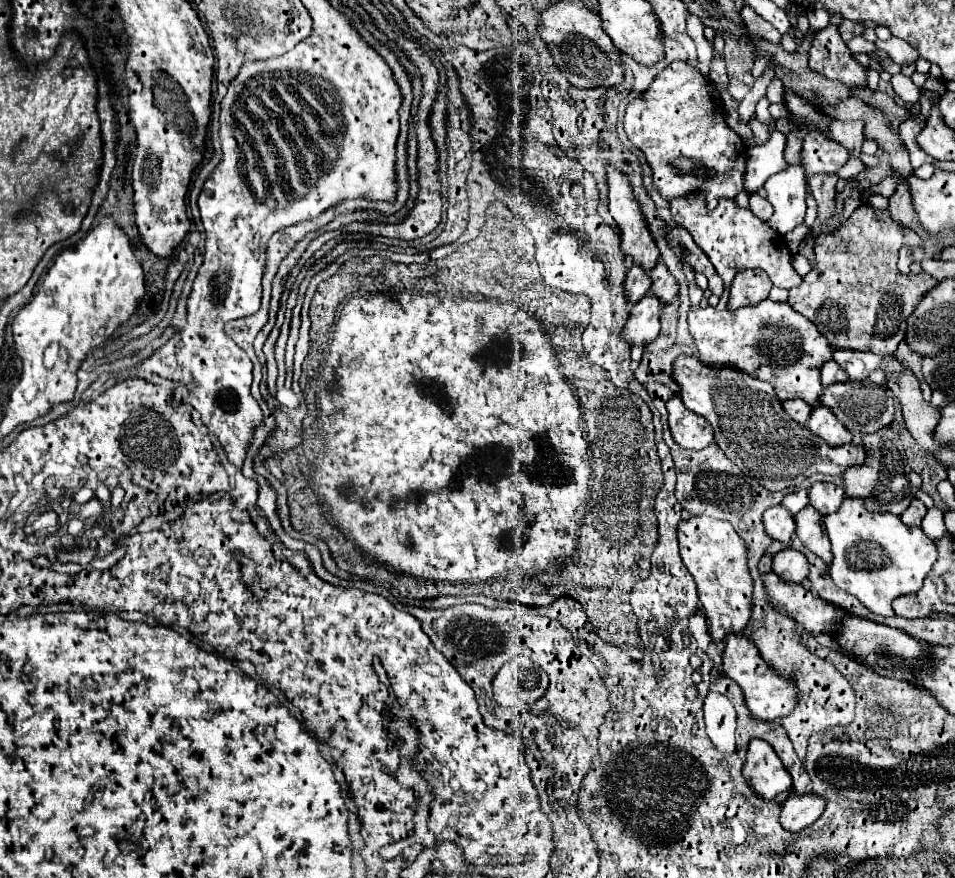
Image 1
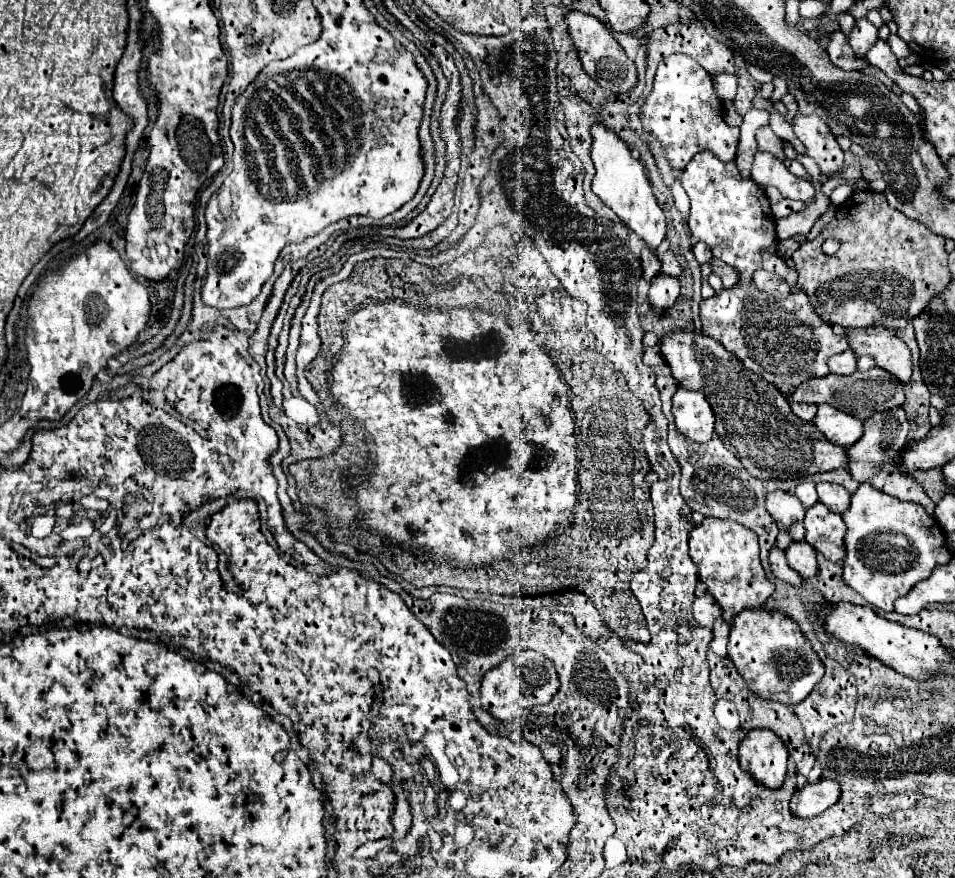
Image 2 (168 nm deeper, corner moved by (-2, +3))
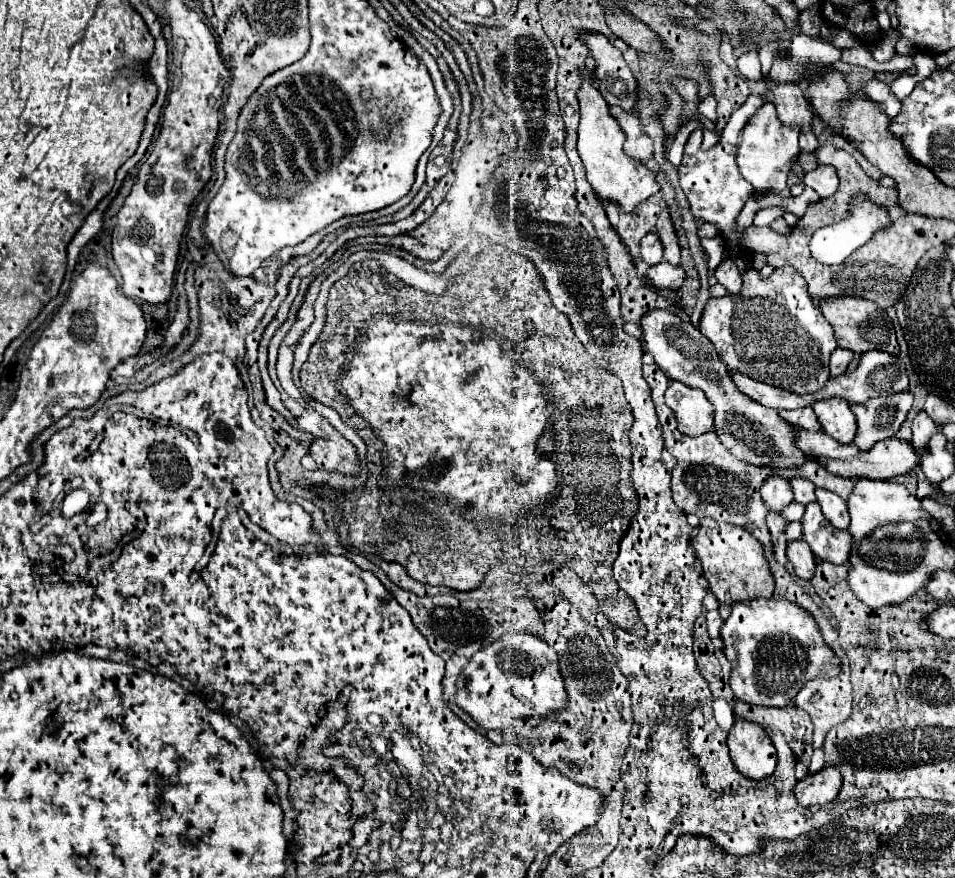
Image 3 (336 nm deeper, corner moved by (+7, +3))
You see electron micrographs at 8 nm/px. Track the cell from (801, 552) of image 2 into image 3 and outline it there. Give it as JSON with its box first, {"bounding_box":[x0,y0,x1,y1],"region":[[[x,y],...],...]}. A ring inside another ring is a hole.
{"bounding_box":[787,540,817,580],"region":[[[793,540],[793,542],[789,542],[789,544],[787,544],[787,560],[791,562],[793,572],[795,572],[799,578],[809,580],[809,578],[813,576],[817,560],[815,560],[815,556],[813,556],[813,552],[811,552],[811,548],[809,548],[807,542],[803,542],[803,540]]]}

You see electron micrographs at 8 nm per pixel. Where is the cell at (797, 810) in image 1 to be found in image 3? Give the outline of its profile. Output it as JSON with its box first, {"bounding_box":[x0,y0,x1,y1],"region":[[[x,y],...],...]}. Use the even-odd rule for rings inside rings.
{"bounding_box":[795,768,841,806],"region":[[[823,768],[817,774],[807,774],[795,786],[795,798],[801,806],[823,806],[837,798],[841,776],[837,768]]]}

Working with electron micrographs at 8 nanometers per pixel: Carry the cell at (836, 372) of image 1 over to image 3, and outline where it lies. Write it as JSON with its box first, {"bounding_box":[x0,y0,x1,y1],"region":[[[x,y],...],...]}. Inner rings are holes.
{"bounding_box":[829,348,853,376],"region":[[[835,348],[833,350],[833,354],[831,354],[831,364],[829,364],[829,368],[831,368],[831,376],[839,376],[839,374],[843,374],[845,370],[847,370],[847,366],[849,366],[849,362],[853,360],[853,352],[847,352],[845,348]]]}

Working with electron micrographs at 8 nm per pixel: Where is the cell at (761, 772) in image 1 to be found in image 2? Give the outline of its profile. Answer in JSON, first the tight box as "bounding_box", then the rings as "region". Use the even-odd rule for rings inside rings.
{"bounding_box":[740,730,788,788],"region":[[[750,730],[740,742],[740,766],[768,788],[780,788],[786,778],[788,750],[770,730]]]}

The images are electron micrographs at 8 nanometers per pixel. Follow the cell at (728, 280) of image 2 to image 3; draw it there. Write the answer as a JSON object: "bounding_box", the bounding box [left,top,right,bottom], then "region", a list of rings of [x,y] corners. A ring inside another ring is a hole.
{"bounding_box":[715,258,741,294],"region":[[[731,258],[721,260],[721,264],[715,268],[715,278],[731,294],[739,292],[739,288],[741,288],[741,276],[739,276],[739,270],[737,270],[737,266],[735,266],[735,262]]]}

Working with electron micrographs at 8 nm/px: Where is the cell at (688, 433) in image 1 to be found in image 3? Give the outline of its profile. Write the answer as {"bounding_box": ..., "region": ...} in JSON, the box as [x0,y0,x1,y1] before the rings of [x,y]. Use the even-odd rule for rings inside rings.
{"bounding_box":[665,382,713,436],"region":[[[671,382],[665,392],[665,404],[673,410],[677,428],[683,434],[699,436],[713,428],[713,406],[701,390]]]}

